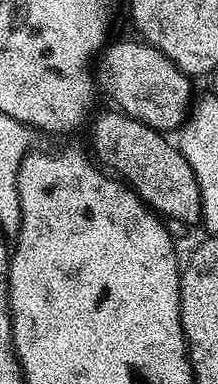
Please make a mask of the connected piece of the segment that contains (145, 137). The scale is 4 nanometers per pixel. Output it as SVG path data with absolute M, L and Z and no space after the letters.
M118 110L103 112L92 119L91 154L94 161L114 177L132 187L154 213L168 221L198 225L201 220L202 198L198 181L187 164L180 147L164 133L150 128Z

